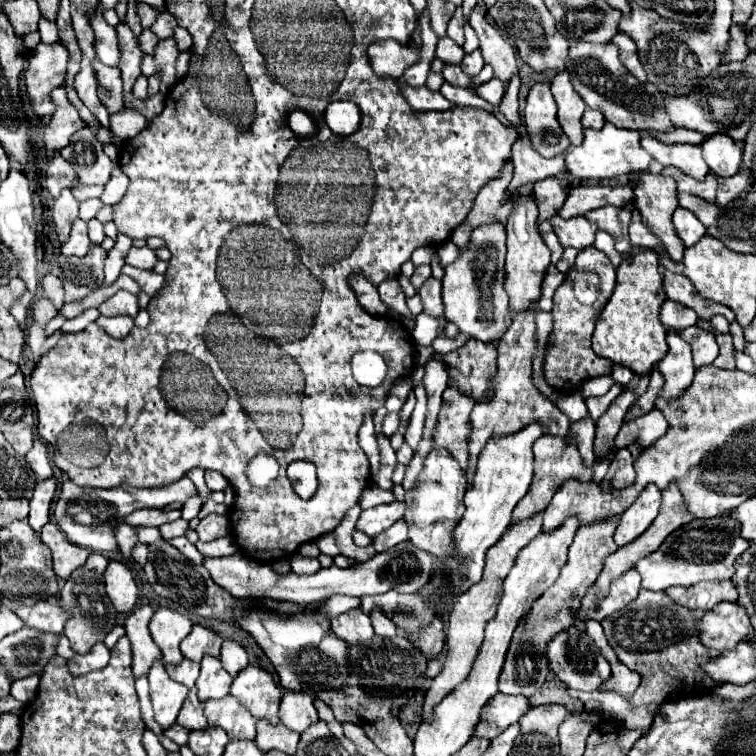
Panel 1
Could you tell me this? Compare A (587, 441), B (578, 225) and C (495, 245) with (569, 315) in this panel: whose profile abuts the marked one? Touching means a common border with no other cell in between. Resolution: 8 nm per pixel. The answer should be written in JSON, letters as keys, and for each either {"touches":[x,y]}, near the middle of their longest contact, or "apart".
{"A":"apart","B":{"touches":[586,247]},"C":"apart"}

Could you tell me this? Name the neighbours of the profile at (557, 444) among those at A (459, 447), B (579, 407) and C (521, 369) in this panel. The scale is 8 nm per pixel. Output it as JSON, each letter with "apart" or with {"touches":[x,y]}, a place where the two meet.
{"A":"apart","B":"apart","C":{"touches":[555,435]}}

